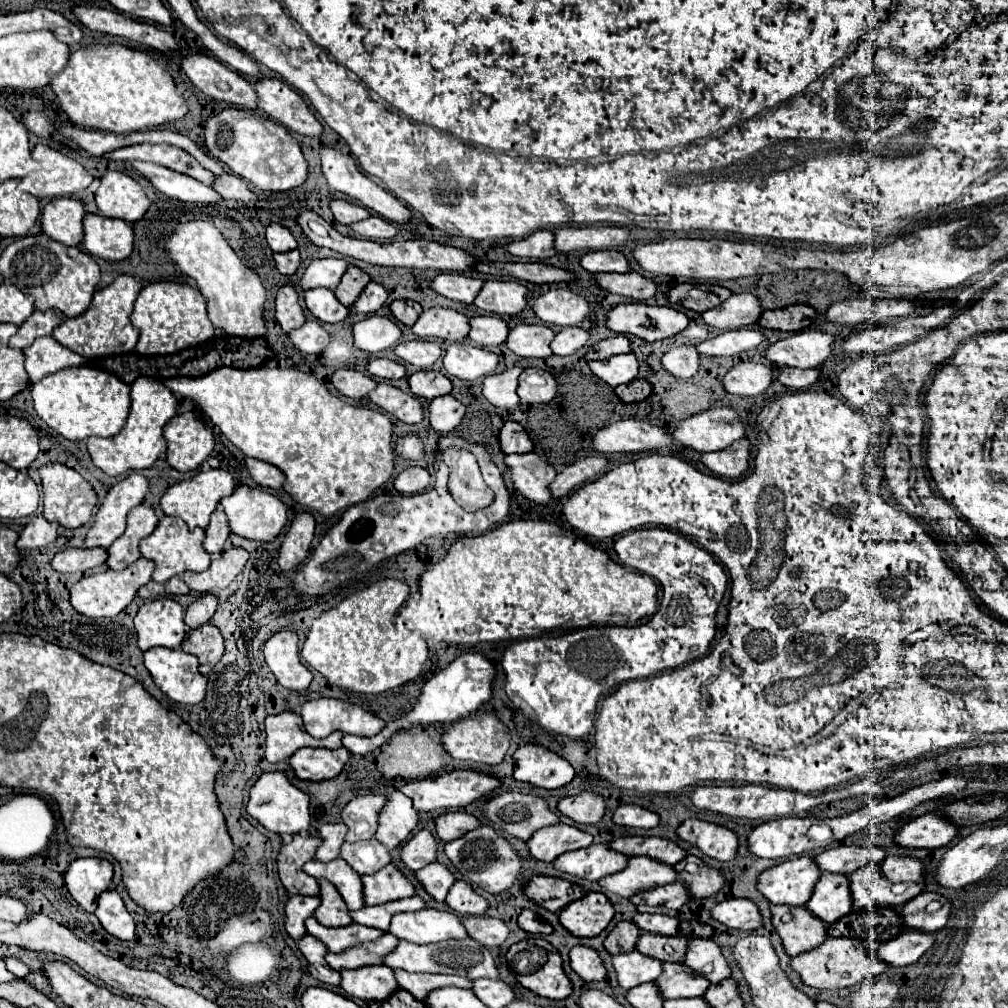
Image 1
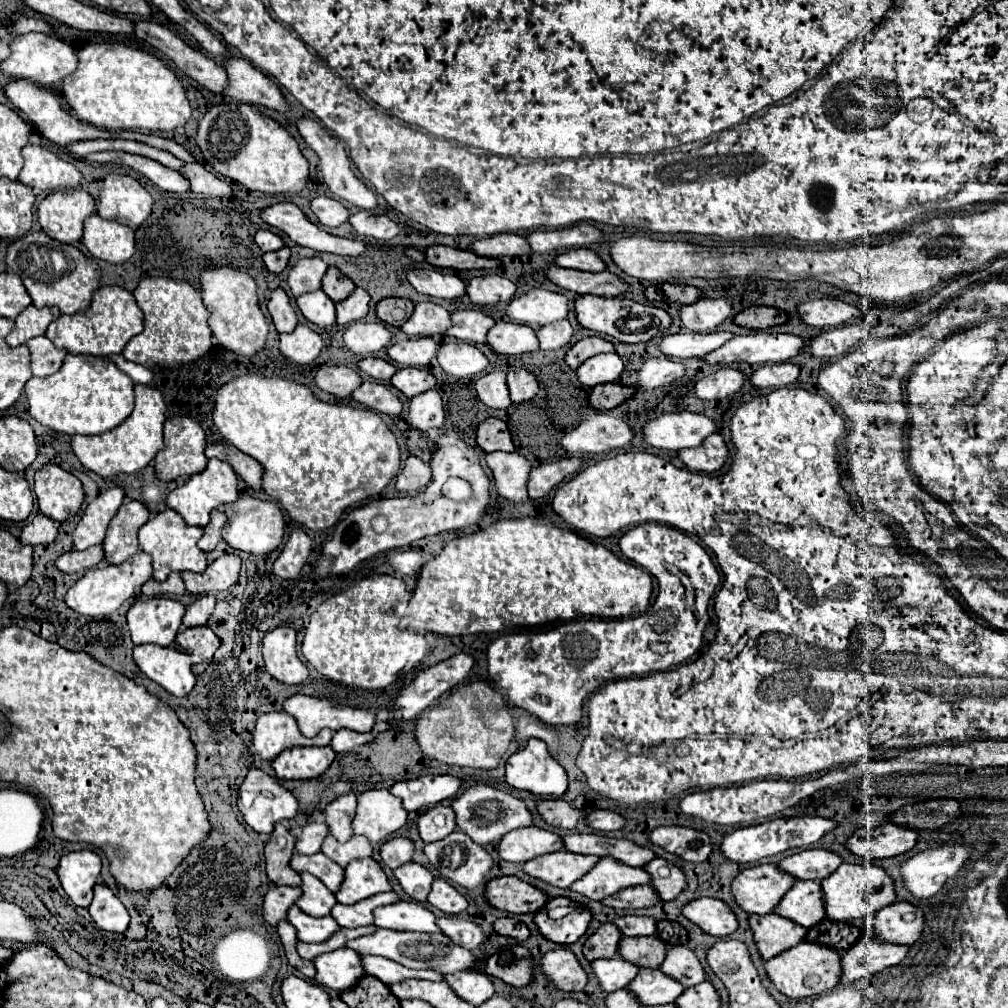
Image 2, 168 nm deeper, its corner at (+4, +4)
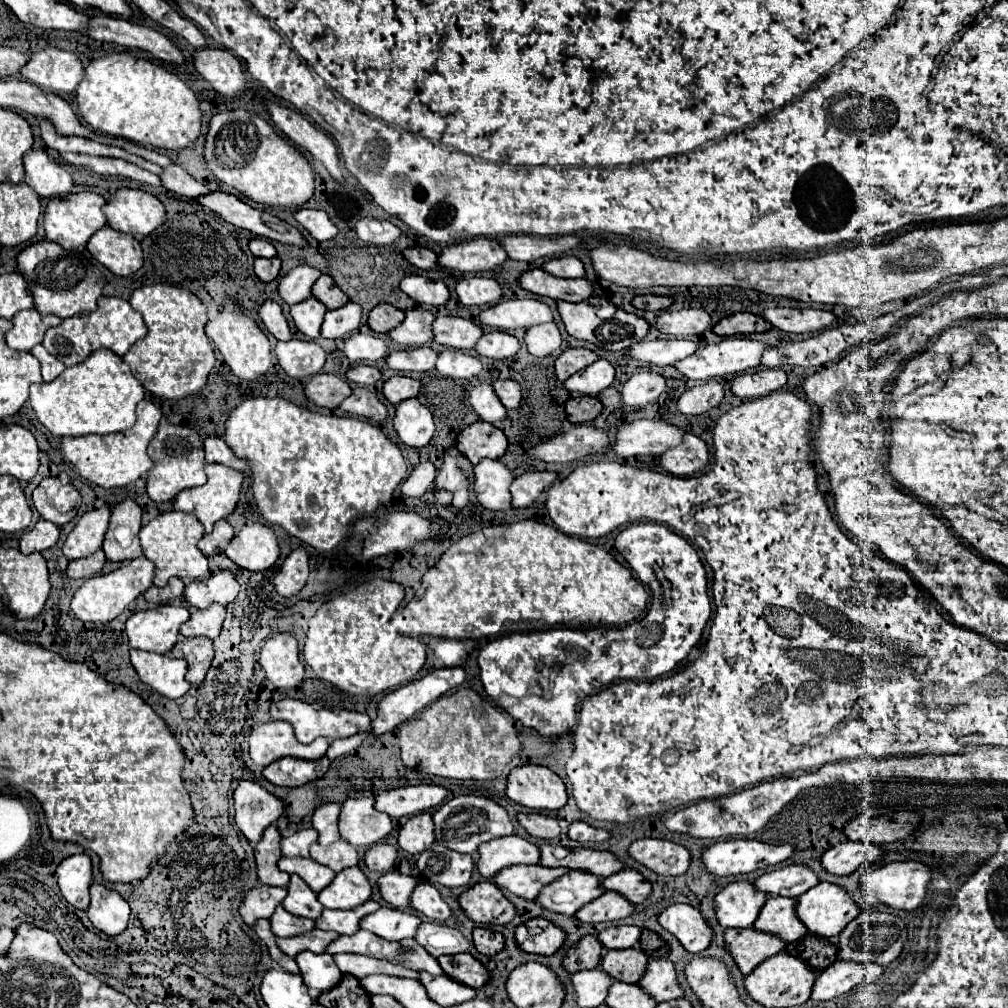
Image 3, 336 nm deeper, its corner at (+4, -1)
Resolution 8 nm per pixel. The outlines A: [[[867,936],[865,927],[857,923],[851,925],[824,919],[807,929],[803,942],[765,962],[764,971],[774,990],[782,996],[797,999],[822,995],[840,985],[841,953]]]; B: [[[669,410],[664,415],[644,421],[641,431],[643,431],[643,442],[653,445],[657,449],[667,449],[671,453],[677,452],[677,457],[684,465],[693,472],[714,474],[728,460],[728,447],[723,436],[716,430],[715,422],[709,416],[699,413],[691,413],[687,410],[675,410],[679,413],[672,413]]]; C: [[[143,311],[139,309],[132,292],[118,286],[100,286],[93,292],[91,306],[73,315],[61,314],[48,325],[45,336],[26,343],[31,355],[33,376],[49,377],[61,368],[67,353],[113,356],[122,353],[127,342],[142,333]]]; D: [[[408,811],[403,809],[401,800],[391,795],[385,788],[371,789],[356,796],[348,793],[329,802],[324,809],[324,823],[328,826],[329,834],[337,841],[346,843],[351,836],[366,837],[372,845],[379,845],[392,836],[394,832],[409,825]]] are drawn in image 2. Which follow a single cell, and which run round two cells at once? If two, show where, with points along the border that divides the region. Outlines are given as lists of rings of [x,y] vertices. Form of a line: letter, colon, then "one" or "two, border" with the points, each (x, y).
A: two, border (803, 942), (809, 941), (824, 947), (834, 948), (840, 953)
B: two, border (716, 431), (711, 432), (700, 444), (680, 448), (676, 451)
C: two, border (45, 336), (59, 348), (68, 351)
D: two, border (357, 796), (351, 822), (353, 835)

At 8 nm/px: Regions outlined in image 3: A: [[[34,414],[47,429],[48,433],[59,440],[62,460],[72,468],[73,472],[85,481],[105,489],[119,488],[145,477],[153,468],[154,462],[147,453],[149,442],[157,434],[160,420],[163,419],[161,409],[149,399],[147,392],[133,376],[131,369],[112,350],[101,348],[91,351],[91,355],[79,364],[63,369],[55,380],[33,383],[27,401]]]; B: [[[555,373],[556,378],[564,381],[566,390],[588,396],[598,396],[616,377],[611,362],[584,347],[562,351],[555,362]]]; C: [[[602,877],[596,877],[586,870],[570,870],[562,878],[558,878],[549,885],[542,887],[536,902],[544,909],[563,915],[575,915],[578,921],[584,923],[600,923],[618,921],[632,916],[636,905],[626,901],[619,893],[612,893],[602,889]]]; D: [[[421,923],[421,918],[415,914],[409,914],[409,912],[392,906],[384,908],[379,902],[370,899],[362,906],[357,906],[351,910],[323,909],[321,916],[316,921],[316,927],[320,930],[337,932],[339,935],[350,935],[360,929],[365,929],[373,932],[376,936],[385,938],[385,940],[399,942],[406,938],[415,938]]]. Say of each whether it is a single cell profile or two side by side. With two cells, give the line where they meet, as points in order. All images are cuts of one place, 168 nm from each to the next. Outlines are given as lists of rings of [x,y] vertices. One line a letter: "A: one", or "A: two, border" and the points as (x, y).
A: two, border (147, 397), (136, 406), (135, 421), (129, 428), (106, 434), (63, 436), (60, 439)
B: two, border (599, 358), (581, 369), (563, 380)
C: two, border (608, 891), (583, 905), (574, 914)
D: two, border (380, 907), (368, 913), (359, 922), (362, 928)

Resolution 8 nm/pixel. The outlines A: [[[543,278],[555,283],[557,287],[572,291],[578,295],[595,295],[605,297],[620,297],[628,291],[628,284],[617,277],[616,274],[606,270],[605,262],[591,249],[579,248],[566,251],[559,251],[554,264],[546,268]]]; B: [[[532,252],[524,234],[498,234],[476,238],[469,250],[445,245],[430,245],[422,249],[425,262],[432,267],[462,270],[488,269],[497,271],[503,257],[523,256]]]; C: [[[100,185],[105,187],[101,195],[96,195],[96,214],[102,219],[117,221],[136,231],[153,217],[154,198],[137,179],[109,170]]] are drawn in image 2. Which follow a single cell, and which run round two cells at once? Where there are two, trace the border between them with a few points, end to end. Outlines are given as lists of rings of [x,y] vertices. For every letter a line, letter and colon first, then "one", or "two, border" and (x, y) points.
A: two, border (554, 264), (586, 271), (605, 270)
B: two, border (469, 250), (478, 256), (499, 260)
C: one

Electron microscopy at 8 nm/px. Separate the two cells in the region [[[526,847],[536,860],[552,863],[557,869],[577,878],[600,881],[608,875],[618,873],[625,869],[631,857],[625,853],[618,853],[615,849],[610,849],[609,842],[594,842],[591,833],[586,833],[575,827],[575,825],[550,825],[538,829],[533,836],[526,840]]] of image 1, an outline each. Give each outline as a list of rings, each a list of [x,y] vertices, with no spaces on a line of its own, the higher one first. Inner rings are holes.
[[[560,822],[538,829],[526,840],[526,847],[534,859],[552,863],[564,853],[589,847],[593,842],[591,833]]]
[[[593,842],[589,847],[564,853],[552,865],[571,876],[598,882],[625,869],[629,859],[625,853],[610,849],[609,842]]]

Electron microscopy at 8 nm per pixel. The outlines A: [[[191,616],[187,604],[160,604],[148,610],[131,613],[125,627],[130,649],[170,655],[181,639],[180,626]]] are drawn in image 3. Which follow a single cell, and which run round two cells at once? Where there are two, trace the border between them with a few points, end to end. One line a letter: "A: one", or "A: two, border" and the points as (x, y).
A: one

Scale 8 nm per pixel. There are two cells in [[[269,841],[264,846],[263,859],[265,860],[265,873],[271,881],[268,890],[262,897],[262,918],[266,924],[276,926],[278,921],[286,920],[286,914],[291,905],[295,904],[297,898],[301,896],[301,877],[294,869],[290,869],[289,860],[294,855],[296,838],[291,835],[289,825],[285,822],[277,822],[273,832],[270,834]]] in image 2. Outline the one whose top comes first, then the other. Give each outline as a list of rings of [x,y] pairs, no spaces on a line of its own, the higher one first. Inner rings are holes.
[[[285,822],[275,823],[270,835],[269,841],[264,844],[263,855],[265,873],[271,881],[270,884],[300,887],[301,877],[294,869],[290,869],[289,865],[296,841],[290,833],[289,825]]]
[[[270,884],[262,897],[262,918],[266,924],[276,926],[278,921],[286,920],[291,905],[301,896],[300,887]]]

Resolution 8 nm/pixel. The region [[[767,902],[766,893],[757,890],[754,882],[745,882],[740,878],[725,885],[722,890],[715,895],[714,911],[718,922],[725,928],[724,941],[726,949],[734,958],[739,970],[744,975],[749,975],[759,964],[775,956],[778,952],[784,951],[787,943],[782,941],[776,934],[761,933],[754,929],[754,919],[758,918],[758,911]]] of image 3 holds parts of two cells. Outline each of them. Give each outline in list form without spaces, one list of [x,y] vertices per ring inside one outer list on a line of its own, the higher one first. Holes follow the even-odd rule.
[[[740,878],[725,885],[715,895],[714,911],[718,922],[726,928],[753,927],[758,911],[767,902],[766,893],[757,890],[754,882]]]
[[[754,927],[726,928],[724,941],[744,975],[749,975],[759,964],[784,951],[787,946],[776,934],[761,933]]]

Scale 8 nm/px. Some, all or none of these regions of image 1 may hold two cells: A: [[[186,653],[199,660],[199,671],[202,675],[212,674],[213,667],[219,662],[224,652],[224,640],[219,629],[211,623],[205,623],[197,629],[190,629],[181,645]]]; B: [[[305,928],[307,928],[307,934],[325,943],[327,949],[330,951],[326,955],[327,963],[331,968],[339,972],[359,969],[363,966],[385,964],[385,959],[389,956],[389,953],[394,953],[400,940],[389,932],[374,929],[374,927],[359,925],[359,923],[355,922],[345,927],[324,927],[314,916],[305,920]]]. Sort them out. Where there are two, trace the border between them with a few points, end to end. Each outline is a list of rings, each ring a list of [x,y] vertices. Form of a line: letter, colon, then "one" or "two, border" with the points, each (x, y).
A: one
B: two, border (386, 932), (377, 940), (357, 944), (340, 952), (329, 952)

